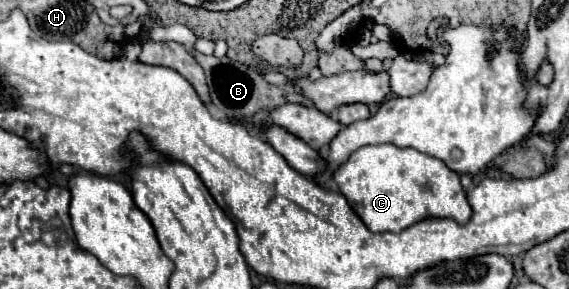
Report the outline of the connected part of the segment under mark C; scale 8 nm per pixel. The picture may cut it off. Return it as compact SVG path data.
M394 144L362 146L334 172L334 182L372 232L400 232L428 218L452 218L458 224L466 224L472 216L460 176L446 168L444 160L414 148L398 148Z

